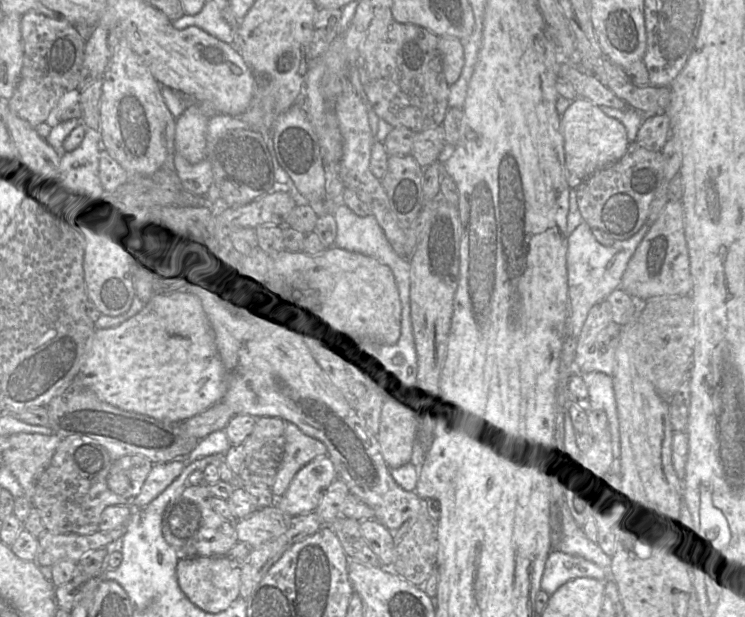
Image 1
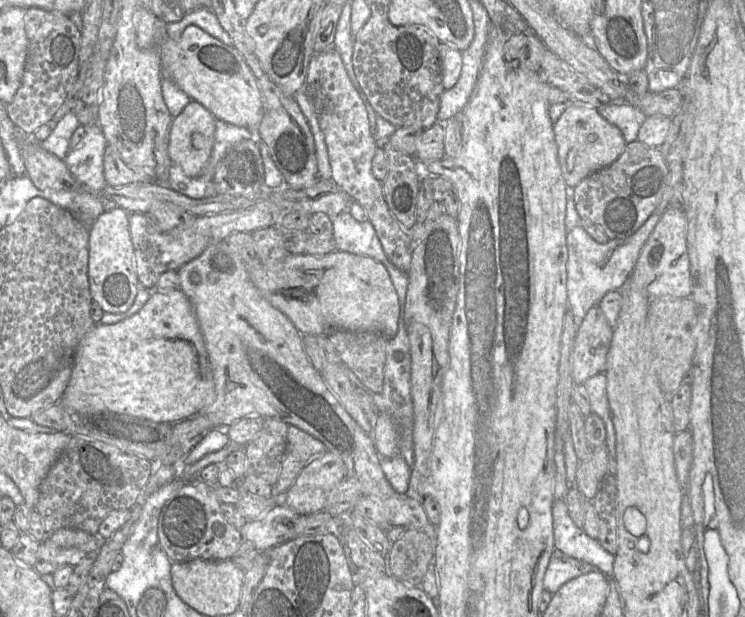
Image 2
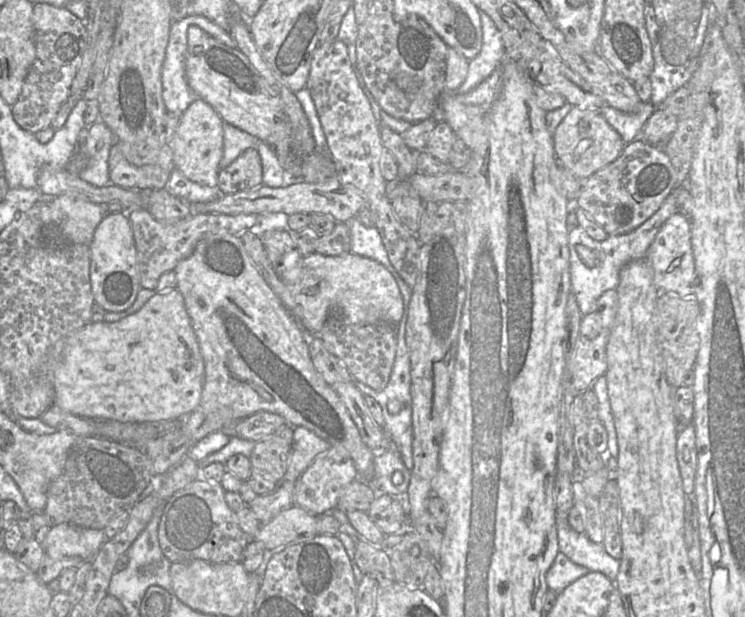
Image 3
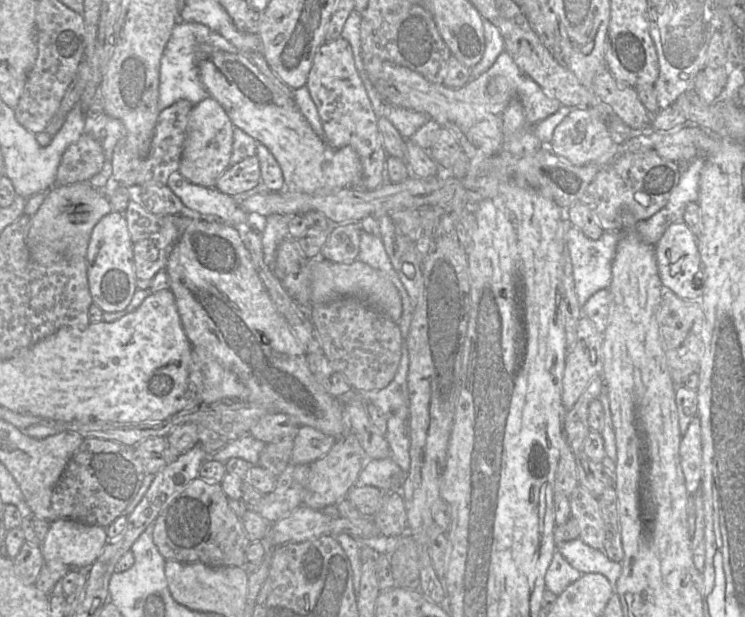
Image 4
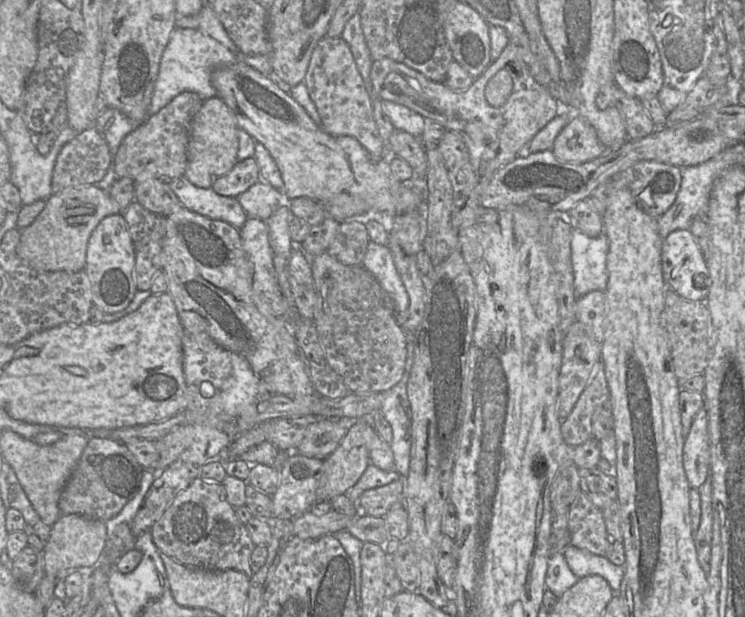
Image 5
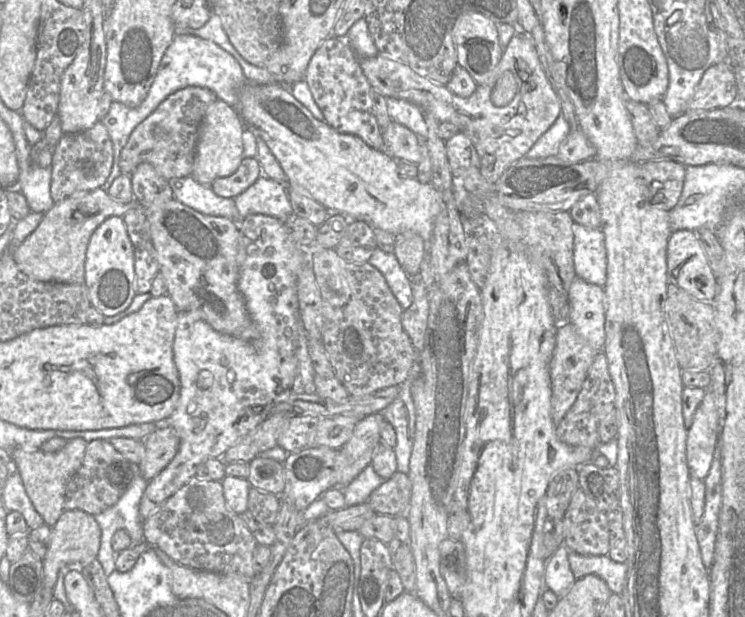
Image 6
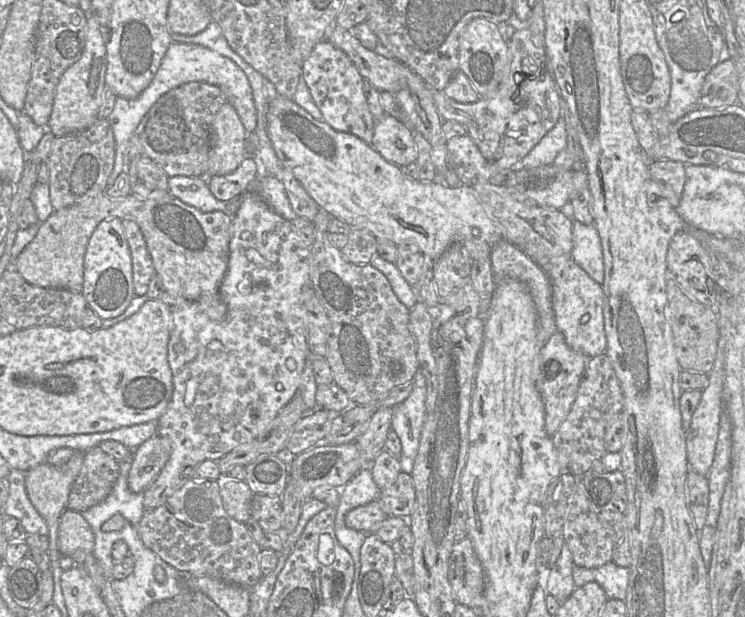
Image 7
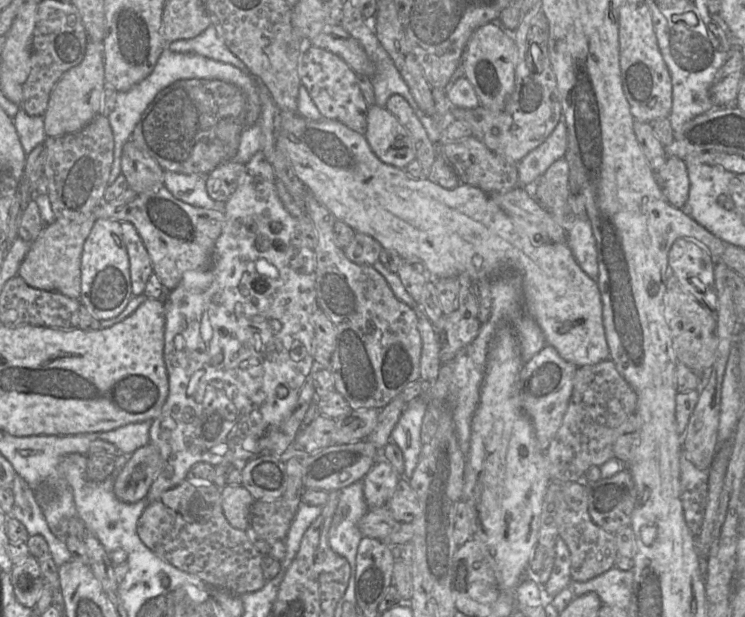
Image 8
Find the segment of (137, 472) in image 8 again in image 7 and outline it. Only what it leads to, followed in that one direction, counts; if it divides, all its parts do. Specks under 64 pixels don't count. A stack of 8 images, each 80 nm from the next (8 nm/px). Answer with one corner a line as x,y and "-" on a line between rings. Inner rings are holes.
158,434
133,450
129,489
135,493
144,492
164,468
170,453
170,440

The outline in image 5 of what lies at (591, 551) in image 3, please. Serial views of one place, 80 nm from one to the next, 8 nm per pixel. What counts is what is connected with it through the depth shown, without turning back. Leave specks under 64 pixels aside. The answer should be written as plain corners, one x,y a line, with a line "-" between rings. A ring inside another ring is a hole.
571,544
565,547
562,553
569,568
578,578
600,575
615,593
619,591
624,576
623,565
616,565
606,556
592,554

